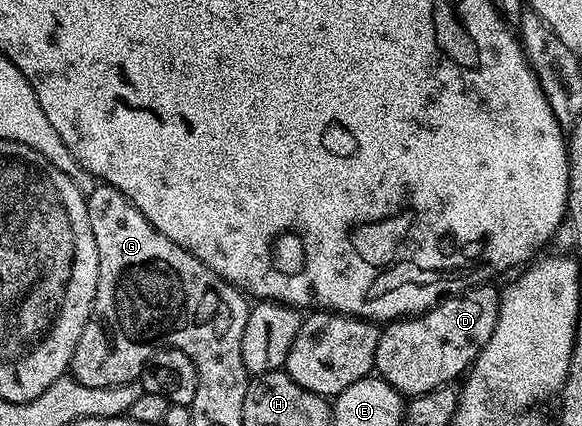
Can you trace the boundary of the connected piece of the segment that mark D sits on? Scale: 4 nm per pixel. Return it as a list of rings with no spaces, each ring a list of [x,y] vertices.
[[[480,284],[440,299],[436,307],[425,312],[390,321],[379,334],[374,371],[405,398],[424,396],[458,381],[497,326],[501,292],[491,287],[495,286]]]

